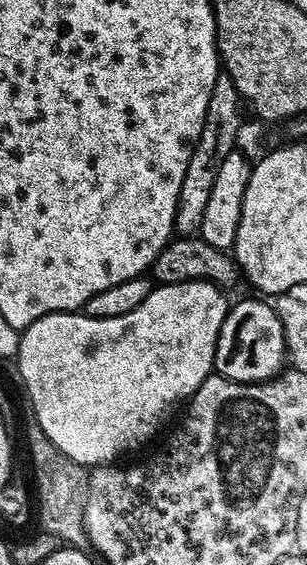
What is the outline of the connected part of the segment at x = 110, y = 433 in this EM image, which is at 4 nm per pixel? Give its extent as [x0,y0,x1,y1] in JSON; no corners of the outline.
[17,280,229,467]

